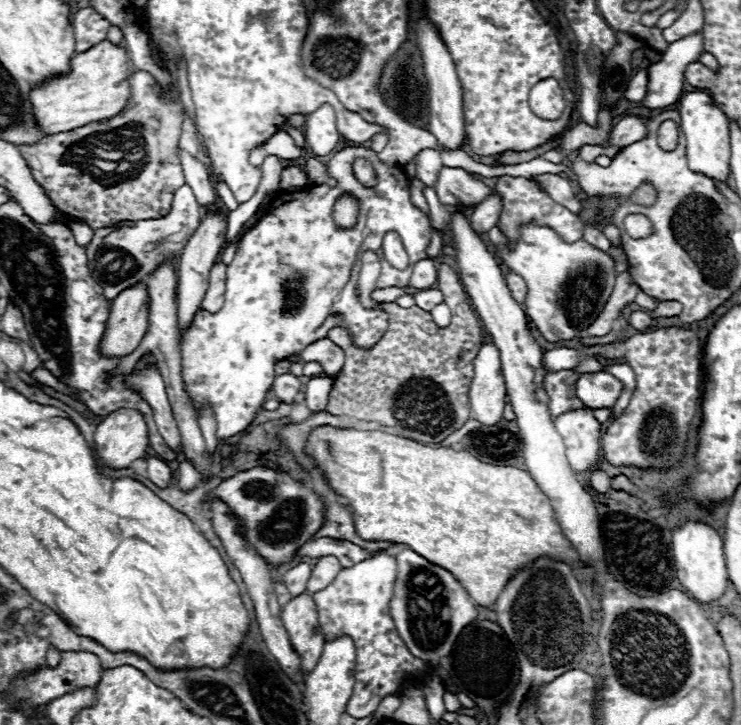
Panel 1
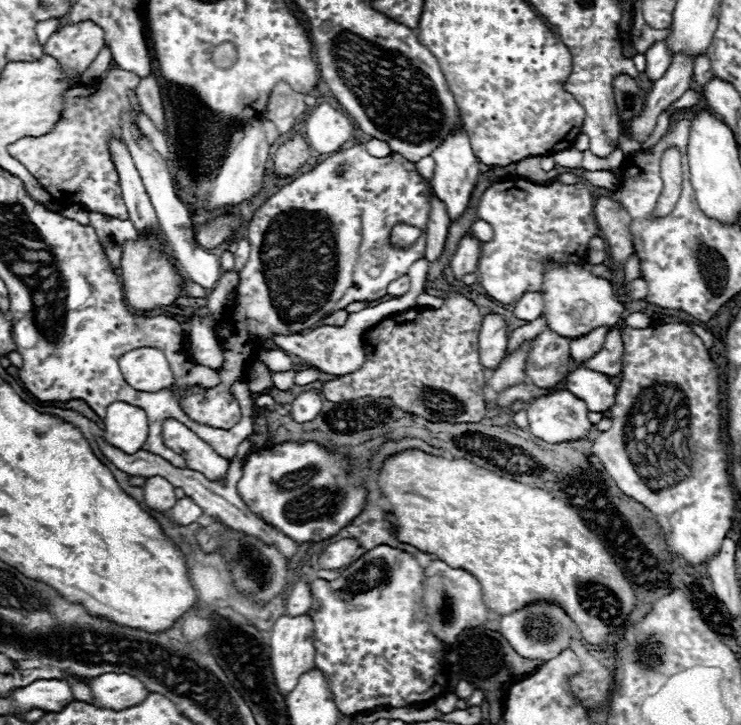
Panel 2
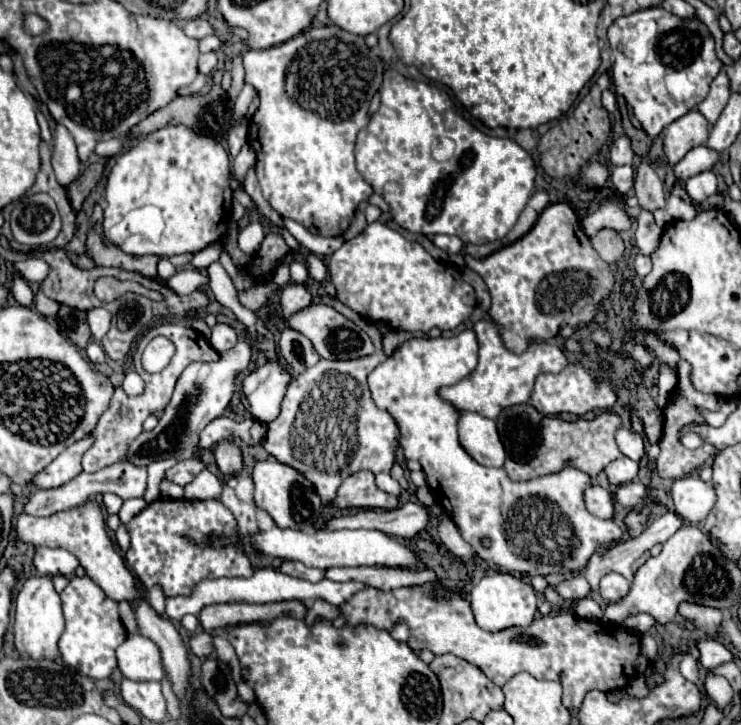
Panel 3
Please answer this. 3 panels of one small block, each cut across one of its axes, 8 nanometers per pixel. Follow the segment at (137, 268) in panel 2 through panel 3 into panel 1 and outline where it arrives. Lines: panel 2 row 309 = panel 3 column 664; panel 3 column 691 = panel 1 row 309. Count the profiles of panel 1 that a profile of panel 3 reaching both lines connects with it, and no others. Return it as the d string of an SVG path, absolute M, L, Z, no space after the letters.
M146 282L122 290L112 300L102 352L106 356L128 356L134 352L148 332L148 312L150 298Z

